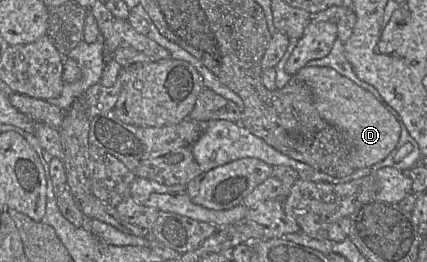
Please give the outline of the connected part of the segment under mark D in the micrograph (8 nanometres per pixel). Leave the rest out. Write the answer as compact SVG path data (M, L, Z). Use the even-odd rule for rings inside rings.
M304 66L295 75L310 88L319 116L342 134L355 170L384 160L395 148L400 138L400 124L371 93L331 67Z

